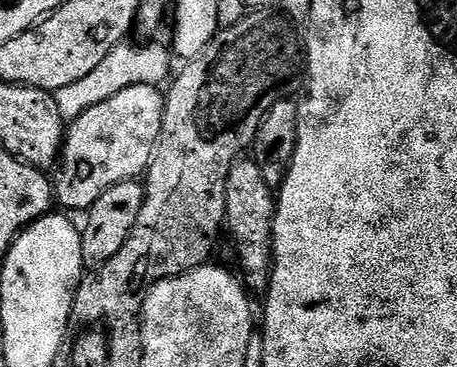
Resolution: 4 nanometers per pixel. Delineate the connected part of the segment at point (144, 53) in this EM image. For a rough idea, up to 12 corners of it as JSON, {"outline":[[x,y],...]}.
{"outline":[[168,46],[113,47],[85,79],[54,90],[64,122],[134,85],[172,76]]}

